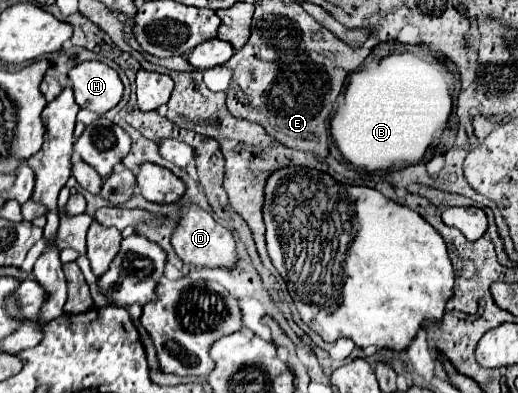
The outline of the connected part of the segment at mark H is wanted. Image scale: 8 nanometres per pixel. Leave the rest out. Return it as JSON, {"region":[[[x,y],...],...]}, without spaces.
{"region":[[[84,61],[70,69],[68,73],[76,103],[82,109],[90,109],[104,115],[108,109],[116,107],[122,99],[124,85],[114,69],[100,61]]]}

